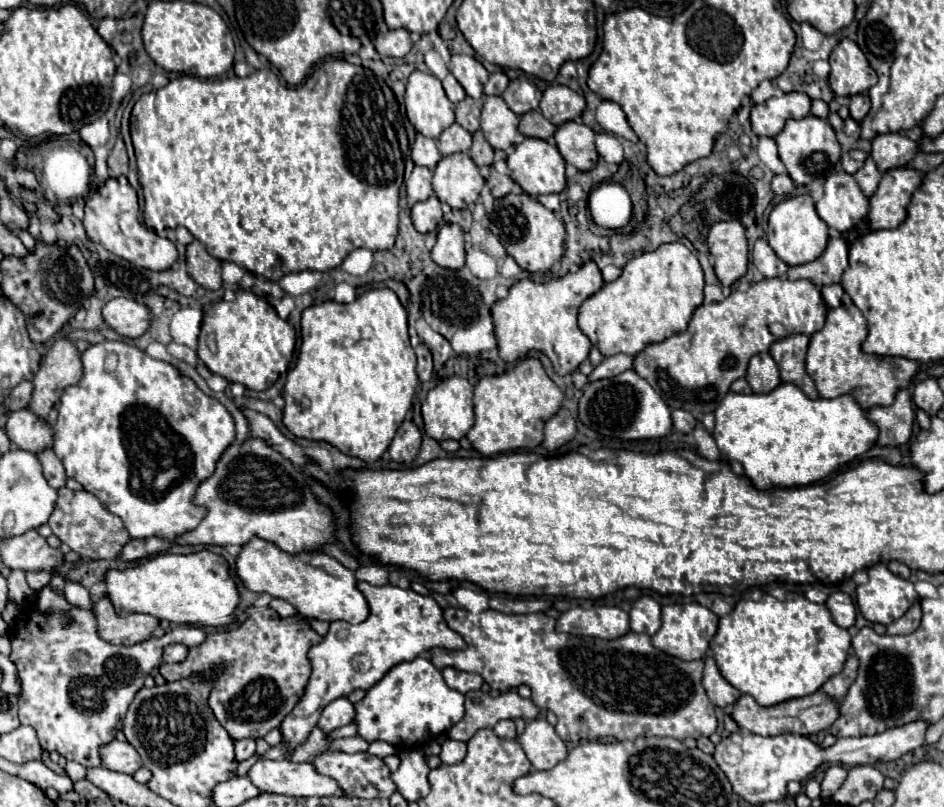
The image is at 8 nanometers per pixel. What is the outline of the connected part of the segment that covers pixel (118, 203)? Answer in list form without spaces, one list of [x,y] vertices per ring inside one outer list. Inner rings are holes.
[[[124,176],[120,178],[108,178],[98,192],[86,202],[86,210],[84,210],[84,230],[88,234],[88,238],[92,242],[102,244],[108,252],[132,262],[134,266],[140,268],[148,268],[148,270],[168,270],[176,258],[176,246],[174,242],[170,242],[168,238],[162,238],[148,230],[138,214],[140,214],[140,206],[138,206],[138,196],[136,190],[128,184],[128,180]]]

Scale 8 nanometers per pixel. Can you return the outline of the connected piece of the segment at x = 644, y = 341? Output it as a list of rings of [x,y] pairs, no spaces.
[[[680,242],[660,244],[656,250],[644,252],[642,256],[628,260],[618,280],[604,284],[596,294],[586,298],[578,312],[578,324],[580,330],[592,342],[592,346],[596,346],[604,356],[614,356],[620,352],[636,356],[648,344],[660,342],[688,328],[692,312],[702,304],[702,288],[704,288],[704,274],[698,258]]]

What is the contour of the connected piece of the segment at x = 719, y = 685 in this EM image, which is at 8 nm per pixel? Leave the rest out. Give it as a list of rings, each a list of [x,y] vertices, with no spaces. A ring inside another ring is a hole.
[[[712,656],[706,658],[702,684],[704,684],[706,692],[708,692],[710,702],[712,702],[714,706],[718,706],[718,708],[732,706],[732,704],[742,696],[740,690],[736,690],[732,684],[728,684],[728,682],[722,678],[722,674],[720,674],[720,670],[718,670],[718,666],[716,666],[716,662],[714,662]]]

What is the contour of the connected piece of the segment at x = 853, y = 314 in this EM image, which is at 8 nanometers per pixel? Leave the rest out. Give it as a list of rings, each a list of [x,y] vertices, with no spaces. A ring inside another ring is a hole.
[[[854,304],[828,310],[826,324],[810,338],[806,354],[806,370],[822,398],[838,398],[844,394],[852,394],[858,398],[864,410],[870,410],[874,406],[892,404],[896,392],[910,384],[920,362],[908,358],[878,358],[864,354],[862,342],[866,340],[866,334],[866,318]]]

